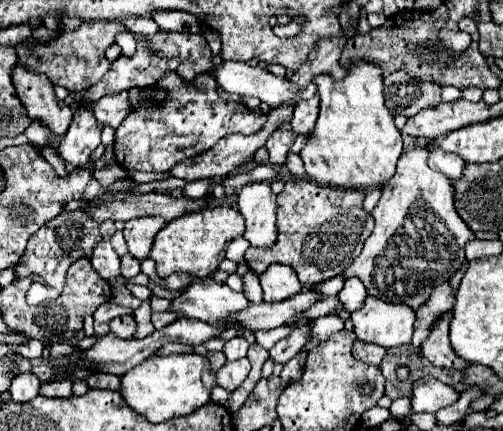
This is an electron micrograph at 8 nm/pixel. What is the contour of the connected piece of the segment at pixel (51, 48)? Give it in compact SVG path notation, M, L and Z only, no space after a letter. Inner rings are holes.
M104 20L84 22L76 32L62 32L56 40L40 44L36 52L28 52L24 46L16 46L18 60L30 70L46 74L52 80L52 84L64 86L70 92L84 92L108 72L110 62L106 58L106 50L114 44L116 34L120 32L130 32L130 30L120 22L104 22Z

